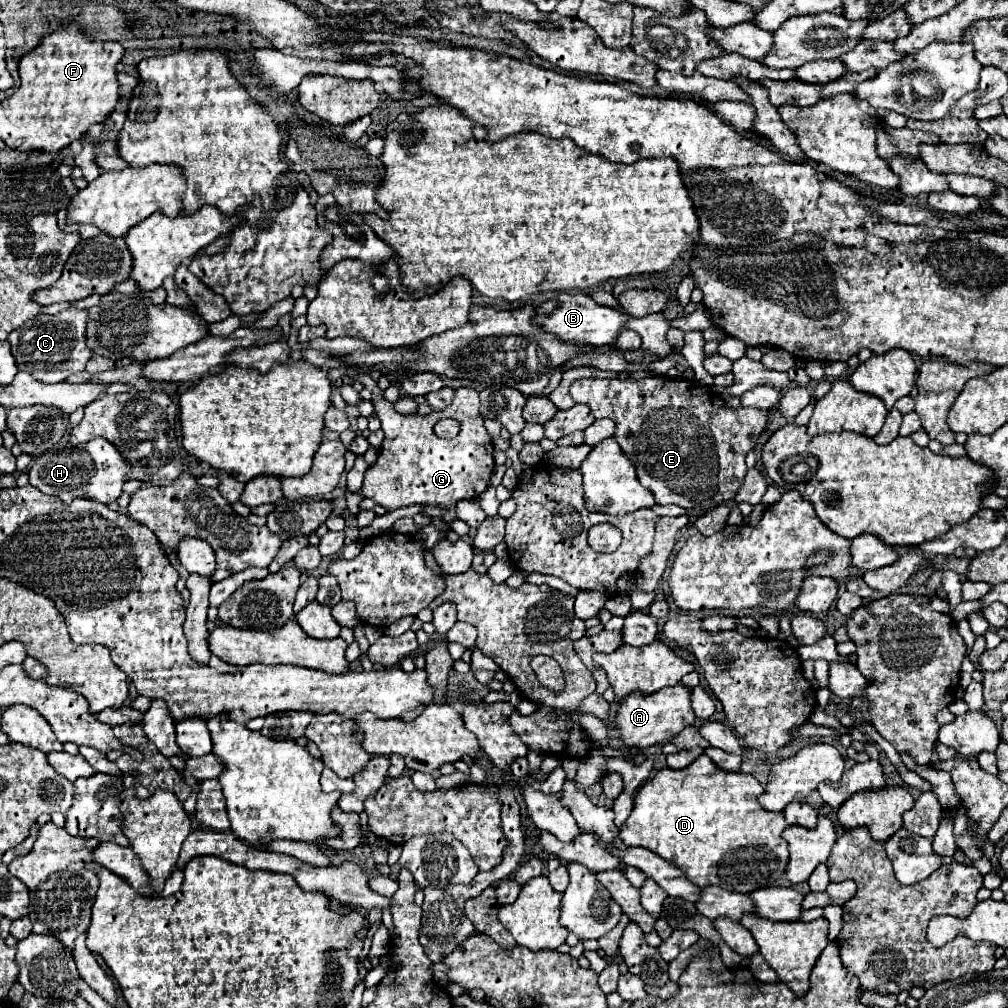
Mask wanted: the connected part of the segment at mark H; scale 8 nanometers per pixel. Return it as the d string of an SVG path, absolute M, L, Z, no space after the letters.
M92 439L88 443L72 445L70 441L62 445L62 449L48 451L36 459L32 469L28 471L30 475L30 485L40 489L46 495L58 495L64 503L72 503L76 497L84 499L94 499L100 503L112 503L118 501L122 495L122 487L128 481L128 461L108 443L106 439Z

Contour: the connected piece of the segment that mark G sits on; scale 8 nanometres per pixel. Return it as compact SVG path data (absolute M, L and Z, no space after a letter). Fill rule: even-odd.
M380 387L372 389L372 405L376 409L376 415L386 437L376 463L372 463L364 475L364 485L360 493L372 499L374 503L382 505L386 511L394 511L414 503L450 505L448 513L441 516L444 521L444 533L433 525L423 527L415 536L415 539L422 543L422 547L427 548L425 550L430 550L440 541L442 535L451 530L450 521L456 519L456 501L476 499L490 485L490 475L494 469L492 437L484 429L484 419L478 413L478 391L458 387L450 407L446 407L444 411L434 411L424 417L398 414L394 405L382 395L384 391ZM446 417L460 421L460 433L454 439L442 439L434 433L434 425Z

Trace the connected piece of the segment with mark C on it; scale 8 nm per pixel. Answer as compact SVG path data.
M74 307L58 315L38 315L26 321L20 329L8 335L18 369L28 371L42 383L60 383L66 381L68 375L84 371L86 361L92 357L92 349L86 347L86 323L88 311Z

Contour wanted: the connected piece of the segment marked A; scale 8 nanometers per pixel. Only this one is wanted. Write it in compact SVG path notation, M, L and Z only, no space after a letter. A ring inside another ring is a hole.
M674 685L660 689L656 693L644 695L644 693L630 693L620 701L618 713L614 717L618 739L624 747L620 749L646 749L650 745L666 743L674 735L678 735L684 727L692 725L696 721L694 711L690 709L690 689L684 685Z

